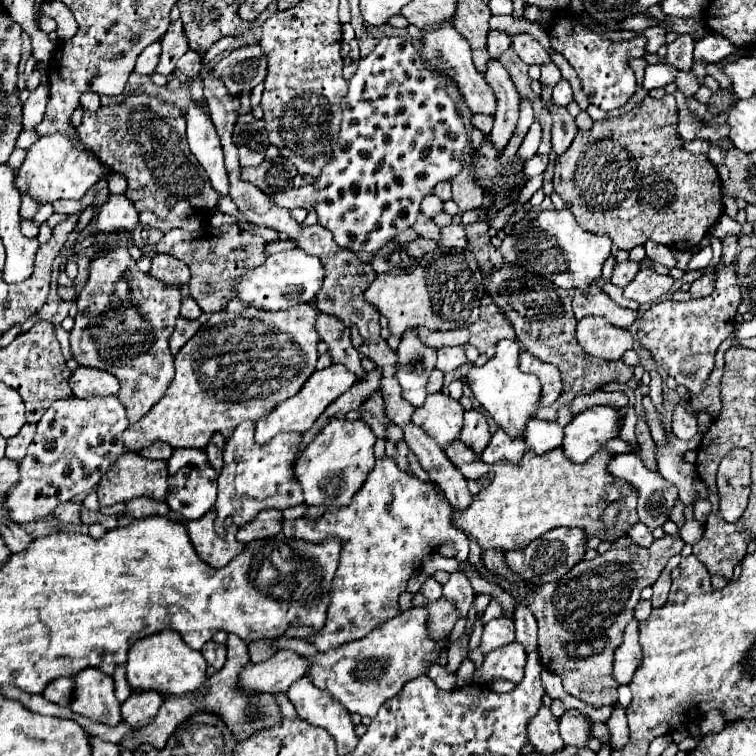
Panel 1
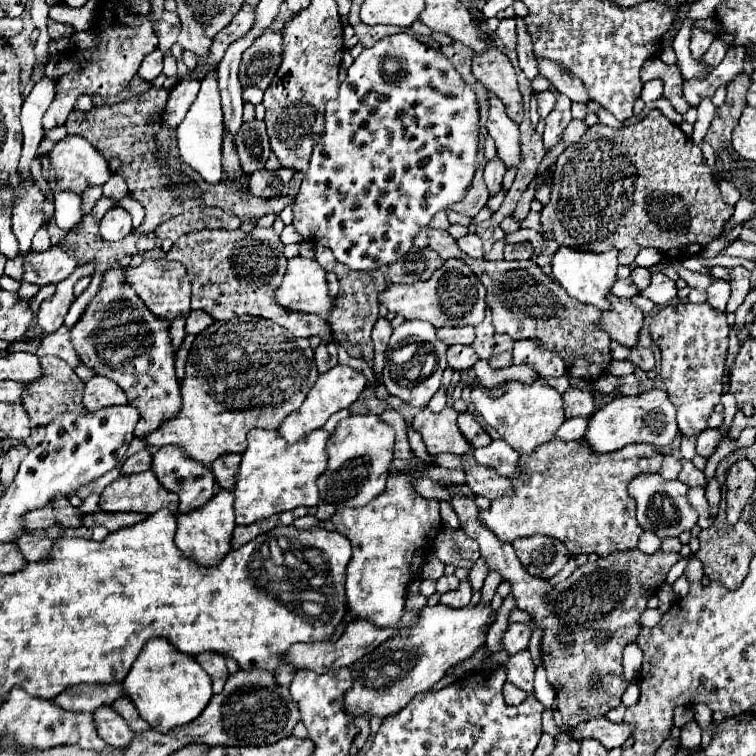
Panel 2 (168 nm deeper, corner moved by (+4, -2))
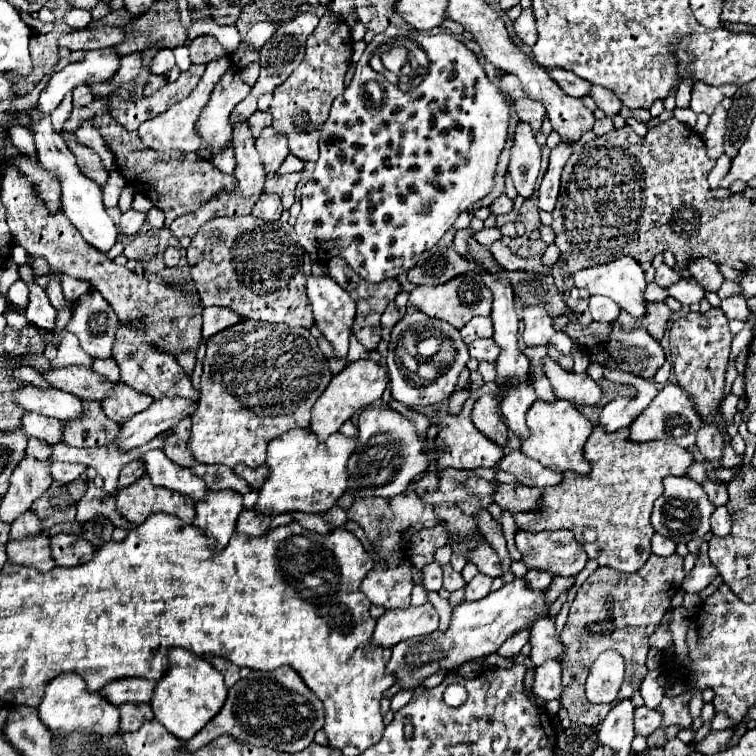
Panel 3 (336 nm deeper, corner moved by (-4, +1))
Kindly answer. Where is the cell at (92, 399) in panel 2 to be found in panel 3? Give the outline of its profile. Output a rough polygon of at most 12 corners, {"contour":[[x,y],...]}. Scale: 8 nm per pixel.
{"contour":[[118,382],[102,408],[110,420],[124,424],[146,410],[152,396]]}

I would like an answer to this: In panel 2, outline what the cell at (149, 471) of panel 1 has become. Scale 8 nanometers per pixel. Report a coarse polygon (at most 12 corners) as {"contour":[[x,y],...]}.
{"contour":[[152,471],[120,475],[102,511],[178,511]]}

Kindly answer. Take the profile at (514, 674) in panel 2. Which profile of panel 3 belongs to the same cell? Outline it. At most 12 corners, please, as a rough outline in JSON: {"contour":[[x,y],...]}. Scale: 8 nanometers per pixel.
{"contour":[[550,660],[536,668],[534,694],[562,696],[562,664]]}

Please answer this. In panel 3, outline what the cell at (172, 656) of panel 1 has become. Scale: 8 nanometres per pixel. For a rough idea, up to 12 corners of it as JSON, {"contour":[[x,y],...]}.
{"contour":[[170,650],[150,706],[176,738],[196,736],[224,706],[224,676]]}

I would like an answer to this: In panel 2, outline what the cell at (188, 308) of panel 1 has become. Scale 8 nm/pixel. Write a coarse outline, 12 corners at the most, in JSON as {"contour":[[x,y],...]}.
{"contour":[[190,311],[186,333],[198,335],[212,321],[204,311]]}

